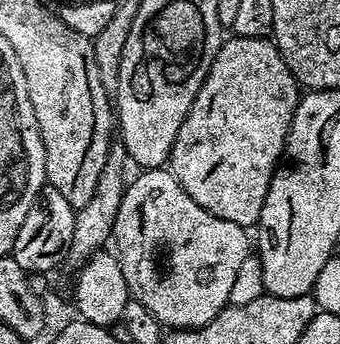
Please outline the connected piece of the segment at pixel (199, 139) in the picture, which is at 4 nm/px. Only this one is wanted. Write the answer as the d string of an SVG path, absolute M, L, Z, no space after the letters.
M230 37L223 42L221 49L216 53L212 61L212 69L208 69L208 77L200 85L200 93L192 101L192 109L184 117L184 125L180 125L180 133L176 133L176 141L172 145L172 153L168 160L168 170L180 181L182 188L200 205L200 209L208 209L216 217L224 217L224 221L232 221L236 225L250 229L255 226L264 209L264 197L268 197L268 189L275 171L278 170L284 159L286 138L292 125L294 110L300 98L300 84L288 69L284 57L278 52L277 47L269 38L253 39L252 37Z

